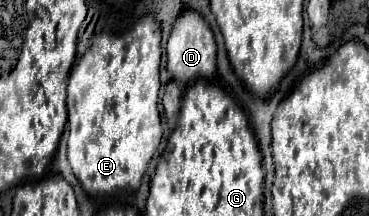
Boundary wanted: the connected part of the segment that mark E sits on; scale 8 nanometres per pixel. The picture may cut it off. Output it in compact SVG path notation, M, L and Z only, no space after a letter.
M143 16L129 32L113 34L101 32L95 36L91 48L79 58L69 74L67 88L67 114L69 114L69 140L67 154L73 174L81 188L91 198L103 198L117 190L139 190L143 174L161 142L159 118L159 62L161 62L161 28L153 16Z

